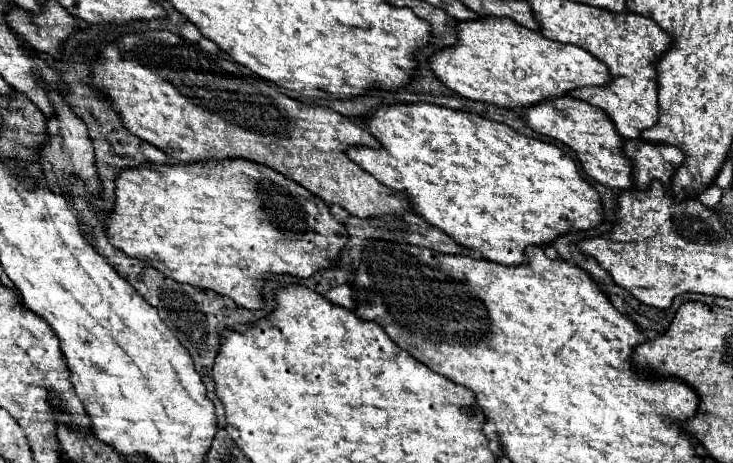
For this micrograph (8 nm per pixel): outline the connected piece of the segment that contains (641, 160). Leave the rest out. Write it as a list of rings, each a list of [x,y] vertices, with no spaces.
[[[645,140],[625,142],[623,152],[633,162],[633,182],[639,188],[647,186],[649,180],[661,180],[663,184],[671,182],[673,174],[685,160],[685,154],[679,152],[679,148]]]

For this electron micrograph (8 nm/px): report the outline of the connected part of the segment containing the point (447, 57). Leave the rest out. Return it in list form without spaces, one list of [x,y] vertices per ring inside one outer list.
[[[491,18],[459,22],[459,44],[435,54],[431,58],[431,68],[447,88],[455,90],[463,98],[487,102],[507,110],[529,108],[529,106],[541,104],[543,100],[555,100],[555,98],[567,96],[571,90],[577,90],[583,86],[607,86],[611,82],[609,68],[587,50],[575,44],[553,42],[545,38],[541,32],[523,28],[513,20],[491,20]]]

